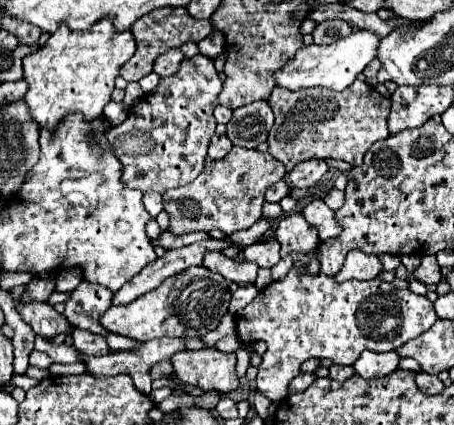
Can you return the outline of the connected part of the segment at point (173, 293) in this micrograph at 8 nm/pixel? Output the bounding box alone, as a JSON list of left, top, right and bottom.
[100,265,228,341]

